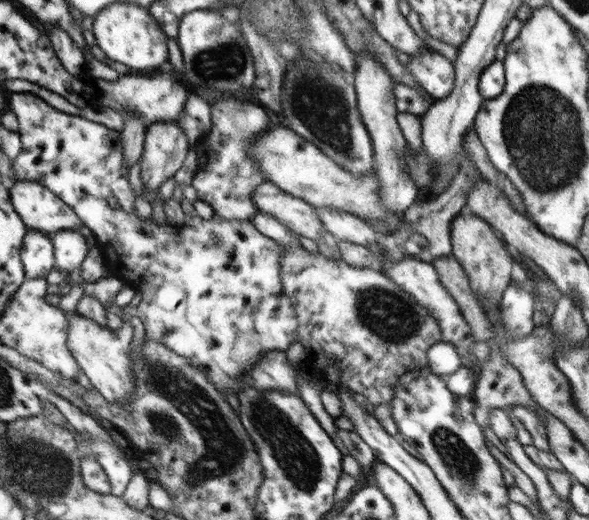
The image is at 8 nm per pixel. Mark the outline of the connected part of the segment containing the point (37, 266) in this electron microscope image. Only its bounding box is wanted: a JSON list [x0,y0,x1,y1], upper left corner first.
[21,230,55,279]

